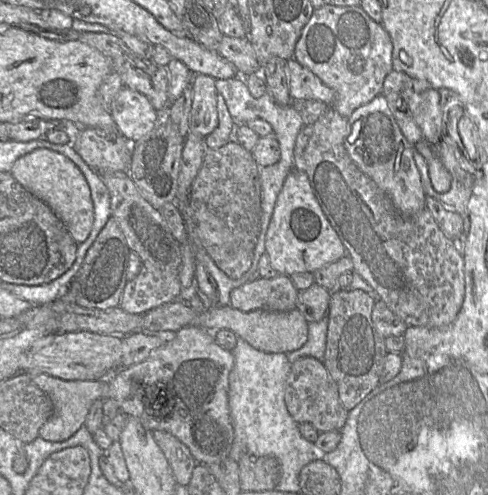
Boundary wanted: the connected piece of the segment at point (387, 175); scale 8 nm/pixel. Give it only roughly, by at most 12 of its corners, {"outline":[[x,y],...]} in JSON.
{"outline":[[383,95],[350,115],[344,145],[402,214],[426,208]]}

